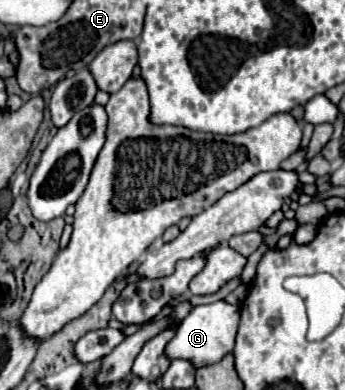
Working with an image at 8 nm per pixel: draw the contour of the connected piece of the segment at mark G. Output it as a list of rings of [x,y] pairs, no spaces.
[[[225,301],[199,305],[187,315],[187,319],[183,319],[183,323],[179,323],[177,333],[167,345],[165,353],[169,359],[189,359],[193,361],[195,367],[217,363],[223,355],[233,351],[237,325],[239,325],[239,307],[229,305]]]

